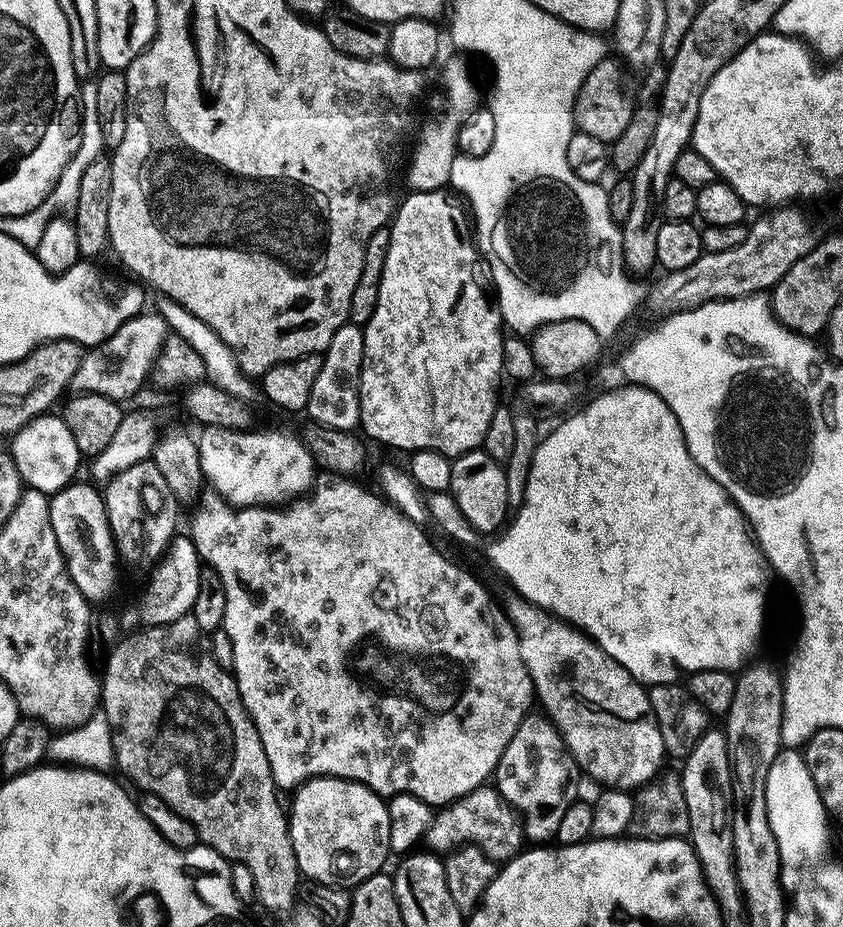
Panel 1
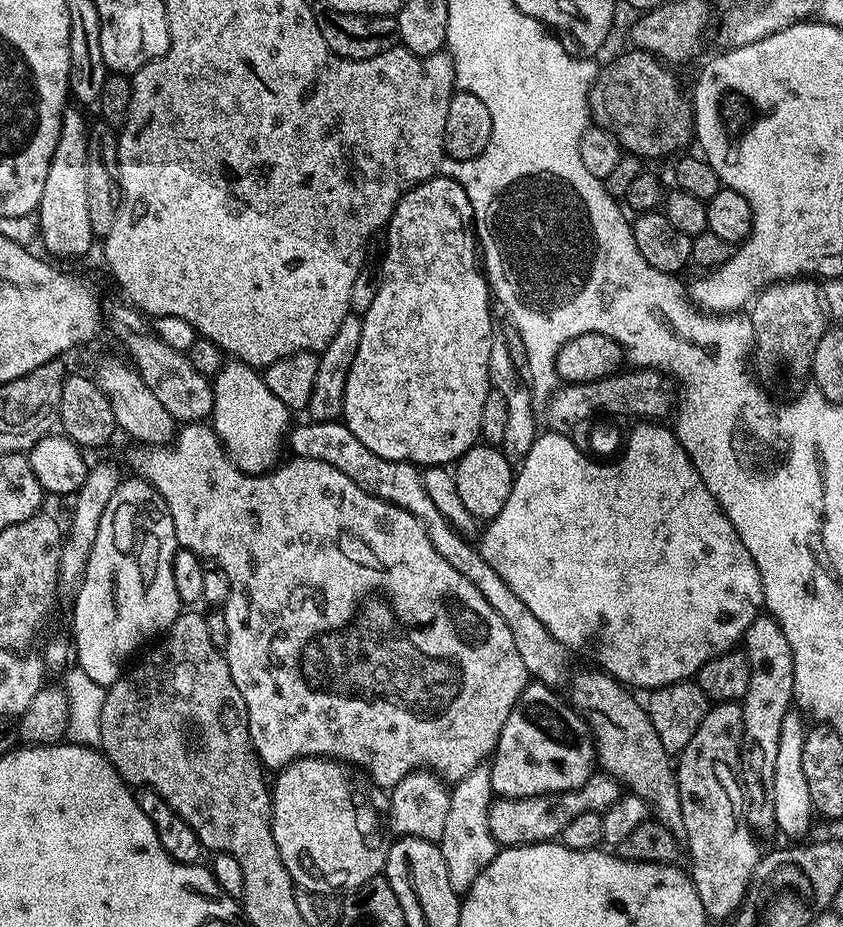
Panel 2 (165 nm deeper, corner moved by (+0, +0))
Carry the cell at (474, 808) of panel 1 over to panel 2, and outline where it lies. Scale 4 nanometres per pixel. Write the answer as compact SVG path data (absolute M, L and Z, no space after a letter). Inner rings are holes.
M594 774L581 788L575 788L569 792L552 792L549 796L527 796L526 798L501 796L493 799L488 811L490 830L494 834L497 845L506 848L552 842L559 837L562 830L566 830L566 825L573 818L578 818L578 814L587 812L603 814L614 801L620 799L621 795L621 781L607 774Z

